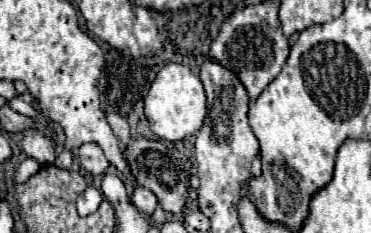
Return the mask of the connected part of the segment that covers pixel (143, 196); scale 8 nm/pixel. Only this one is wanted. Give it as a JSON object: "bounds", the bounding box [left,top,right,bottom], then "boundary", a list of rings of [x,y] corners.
{"bounds":[132,185,158,215],"boundary":[[[140,185],[134,187],[134,193],[132,193],[132,203],[146,215],[152,215],[158,201],[156,201],[156,195],[150,191],[150,189],[144,189]]]}

